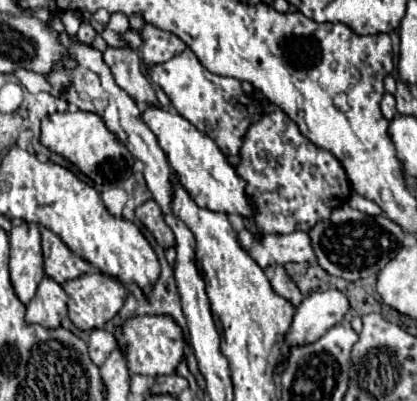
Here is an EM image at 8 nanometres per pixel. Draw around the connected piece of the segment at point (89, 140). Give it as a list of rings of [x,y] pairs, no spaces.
[[[86,111],[52,113],[42,121],[40,141],[48,149],[60,153],[70,163],[74,163],[96,185],[104,185],[104,183],[114,185],[132,175],[134,157],[130,155],[126,145],[114,133],[110,133],[110,129],[106,129],[104,121],[96,113],[86,113]]]

